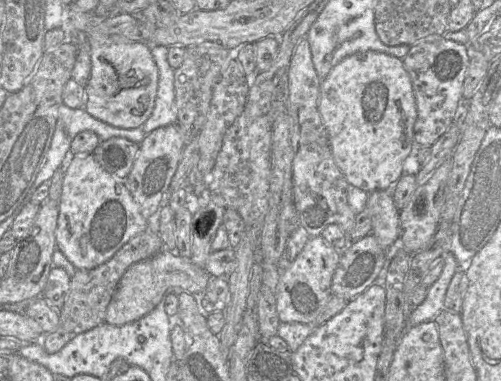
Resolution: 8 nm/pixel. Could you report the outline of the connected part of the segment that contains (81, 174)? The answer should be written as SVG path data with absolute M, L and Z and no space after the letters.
M93 153L73 156L65 170L55 239L56 248L76 269L92 269L105 263L150 223L122 180L105 171Z

